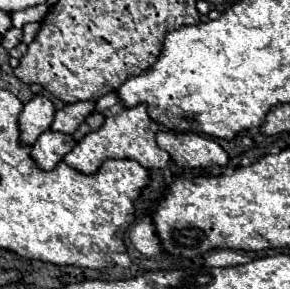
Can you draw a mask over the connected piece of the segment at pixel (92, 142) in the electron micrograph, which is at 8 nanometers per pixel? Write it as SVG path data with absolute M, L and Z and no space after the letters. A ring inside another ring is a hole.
M137 105L123 109L121 113L109 117L101 129L95 129L93 133L87 133L71 153L63 157L67 165L73 169L79 169L81 173L95 173L99 165L105 159L133 159L145 169L163 169L169 163L169 153L165 153L161 147L157 147L155 133L151 131L151 119L147 115L147 105Z

